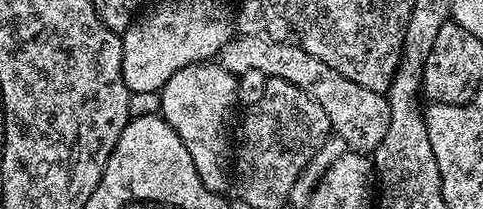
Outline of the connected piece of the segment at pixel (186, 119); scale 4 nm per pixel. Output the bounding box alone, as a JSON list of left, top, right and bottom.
[160,62,239,193]

